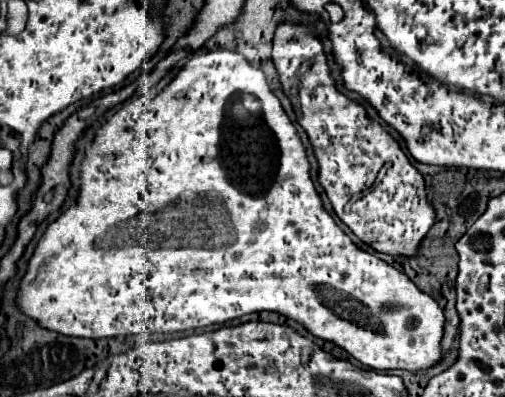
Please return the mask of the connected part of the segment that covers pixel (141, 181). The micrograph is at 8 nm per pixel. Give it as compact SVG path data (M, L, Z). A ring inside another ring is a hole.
M215 50L215 52L209 52L205 56L199 56L199 58L191 58L183 68L181 72L175 76L175 80L163 88L161 94L157 94L155 98L151 100L143 100L137 98L133 102L127 102L115 116L109 118L107 124L103 124L99 130L97 130L97 136L95 136L95 142L93 146L87 150L87 156L83 158L83 164L81 164L81 186L79 186L79 198L77 198L77 204L63 212L53 224L49 224L45 236L41 238L37 250L33 252L31 260L29 260L29 268L27 268L27 274L21 282L21 294L19 294L19 306L21 310L31 316L33 320L37 320L41 326L49 328L49 330L55 330L55 332L61 332L61 334L67 334L67 336L81 336L81 338L107 338L107 336L129 336L129 334L145 334L145 332L183 332L183 330L193 330L193 328L203 328L203 326L209 326L209 324L225 324L233 318L241 318L245 314L251 314L251 312L261 312L261 310L271 310L271 312L279 312L291 320L295 320L297 324L301 324L307 332L311 332L313 336L321 338L321 340L327 340L327 342L333 342L337 346L341 346L343 350L347 350L353 358L357 358L361 364L369 366L369 368L375 368L375 370L389 370L389 368L401 368L401 370L425 370L429 366L433 366L435 362L441 360L441 348L439 348L439 342L441 342L441 336L443 336L443 324L445 324L445 316L443 316L443 310L439 308L439 304L425 292L421 292L413 280L393 268L391 264L383 262L381 258L361 250L359 246L355 246L351 242L351 238L335 224L335 220L325 212L323 204L321 204L321 198L311 182L311 176L309 176L309 162L307 162L307 156L305 156L305 148L295 132L295 126L291 124L291 120L287 118L281 102L277 100L277 96L273 96L267 80L265 80L265 74L257 68L253 68L241 54L235 54L235 52L227 52L227 50ZM171 220L177 220L177 228L173 228L173 234L171 234Z

